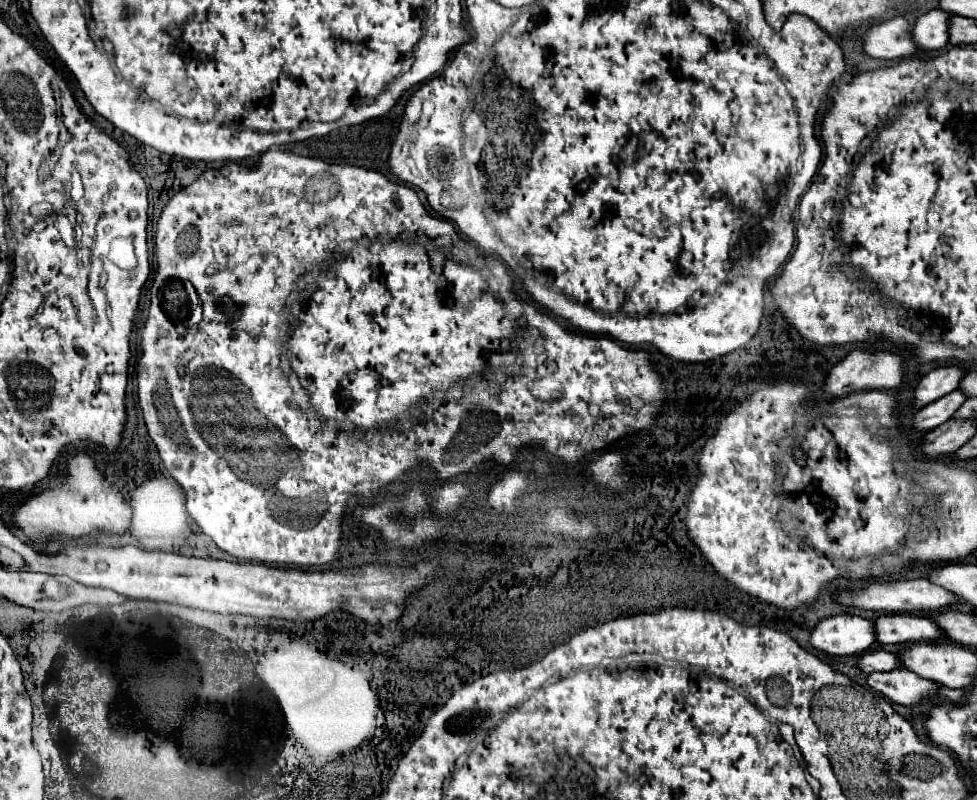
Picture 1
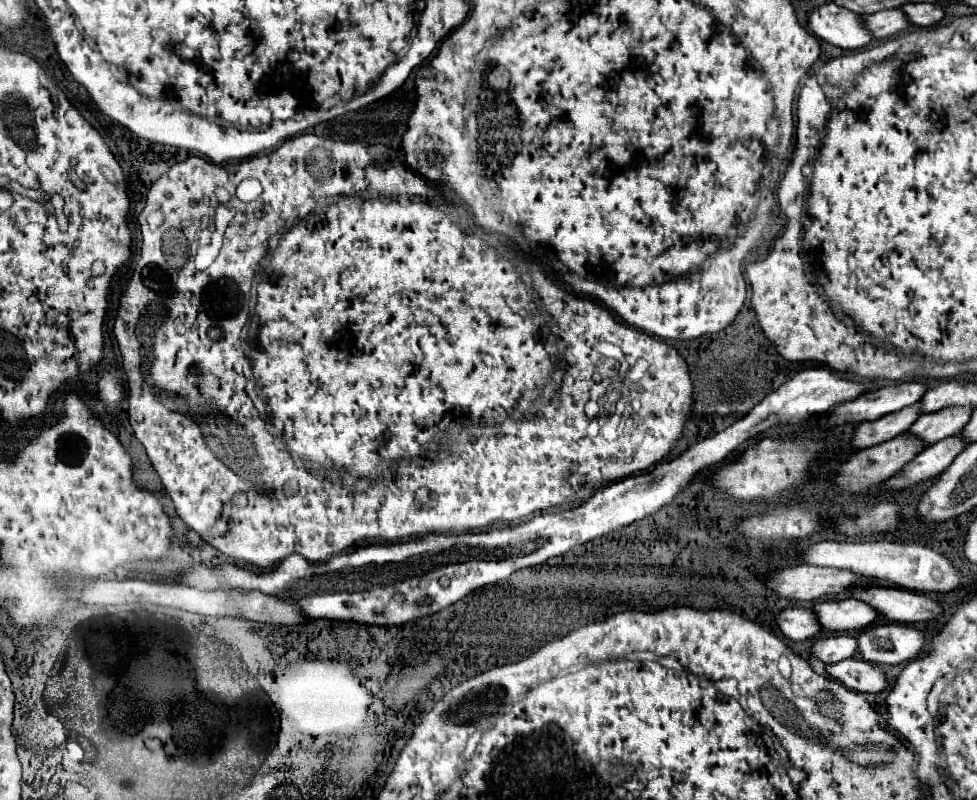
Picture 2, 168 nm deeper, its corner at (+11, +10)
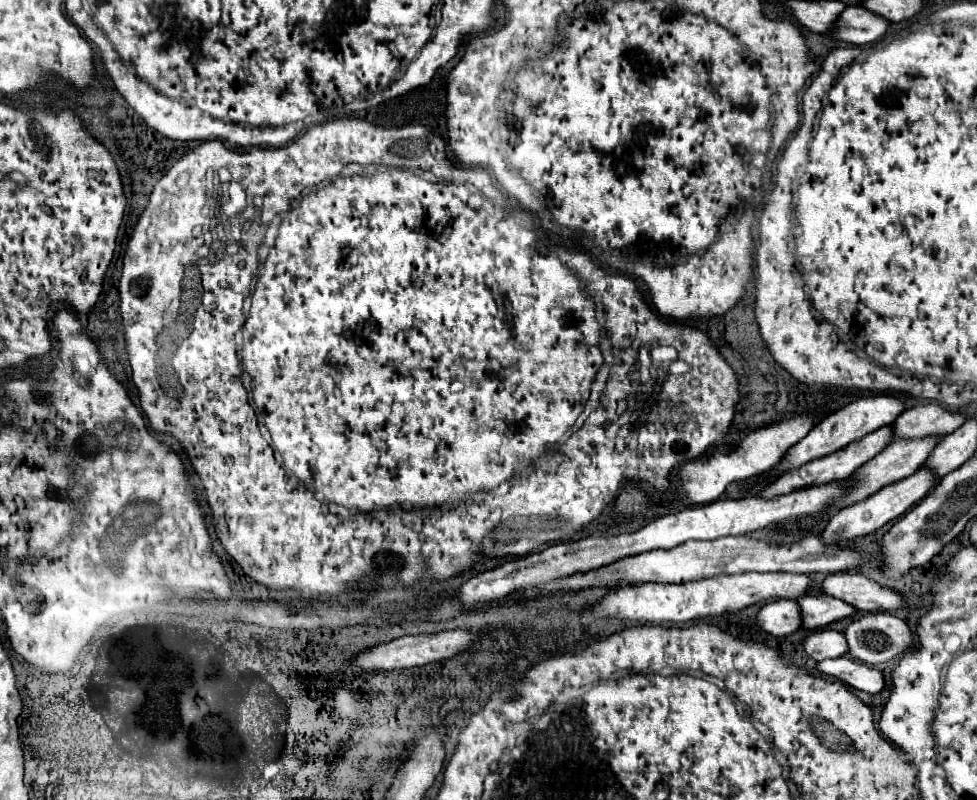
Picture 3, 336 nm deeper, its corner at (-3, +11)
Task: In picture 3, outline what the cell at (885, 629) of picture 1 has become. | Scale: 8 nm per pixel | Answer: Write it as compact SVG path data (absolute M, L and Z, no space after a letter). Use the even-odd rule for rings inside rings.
M801 596L797 600L801 608L801 626L807 630L825 628L827 624L853 616L857 610L831 596Z

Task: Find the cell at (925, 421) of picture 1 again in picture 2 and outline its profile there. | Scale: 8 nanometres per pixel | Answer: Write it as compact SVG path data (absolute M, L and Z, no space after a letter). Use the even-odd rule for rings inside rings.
M917 401L901 411L887 413L885 417L879 417L875 421L865 421L855 431L853 445L857 449L865 449L865 447L873 447L877 443L889 441L889 439L905 433L919 417L921 417L921 403Z

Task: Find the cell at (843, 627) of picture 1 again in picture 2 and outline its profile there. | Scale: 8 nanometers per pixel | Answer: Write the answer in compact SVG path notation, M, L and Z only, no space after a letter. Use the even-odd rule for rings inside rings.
M785 609L777 615L777 625L791 641L809 641L823 633L813 609Z

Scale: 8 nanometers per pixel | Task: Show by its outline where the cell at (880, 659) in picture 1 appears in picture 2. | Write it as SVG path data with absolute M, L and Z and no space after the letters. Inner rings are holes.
M831 635L823 637L813 645L813 655L819 657L823 663L839 663L851 659L859 653L857 639L851 635Z

